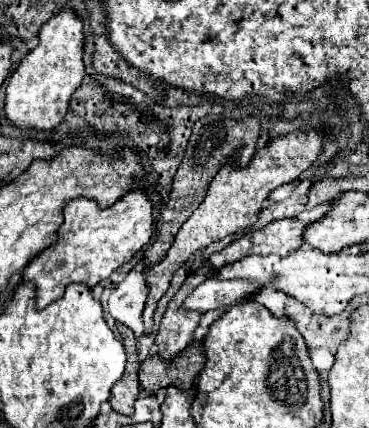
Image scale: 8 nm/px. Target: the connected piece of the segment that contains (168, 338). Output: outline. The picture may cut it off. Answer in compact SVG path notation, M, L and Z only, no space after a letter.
M201 270L199 274L187 276L187 280L183 282L181 290L173 296L173 300L167 304L167 312L161 318L159 324L159 332L155 336L155 346L157 346L157 354L163 360L171 360L171 356L177 356L177 352L181 352L193 338L193 330L199 326L199 312L191 312L191 310L183 310L183 300L203 282L205 278L205 270Z

